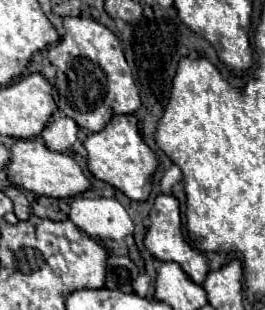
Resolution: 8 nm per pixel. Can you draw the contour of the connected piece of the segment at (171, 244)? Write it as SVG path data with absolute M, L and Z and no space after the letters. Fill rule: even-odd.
M159 194L155 198L155 204L153 204L151 212L149 212L149 218L151 218L151 228L147 230L147 236L145 236L145 246L149 248L149 252L155 258L163 260L163 262L177 262L177 264L181 264L181 268L197 284L201 284L205 280L207 272L209 272L209 262L207 262L207 258L199 250L195 250L195 248L191 248L187 244L183 228L181 228L181 212L179 212L177 198L173 194Z

